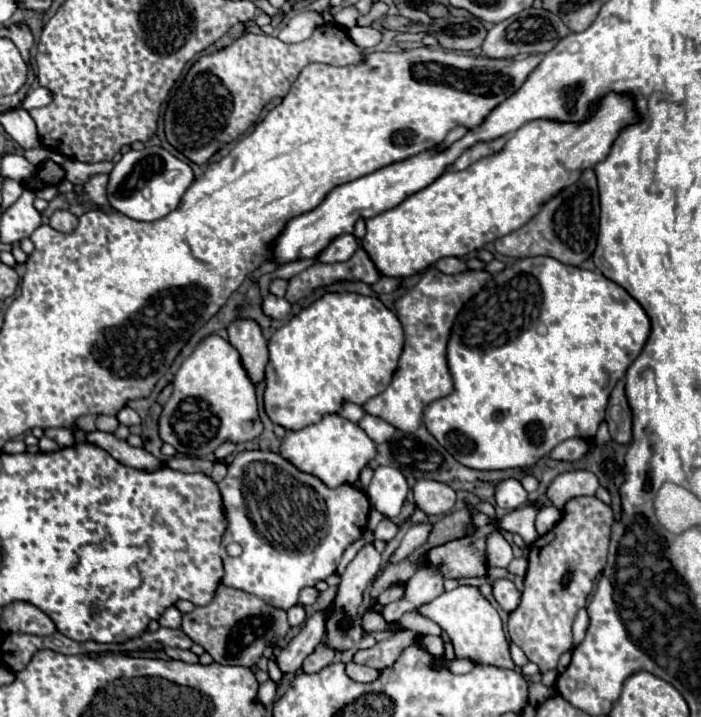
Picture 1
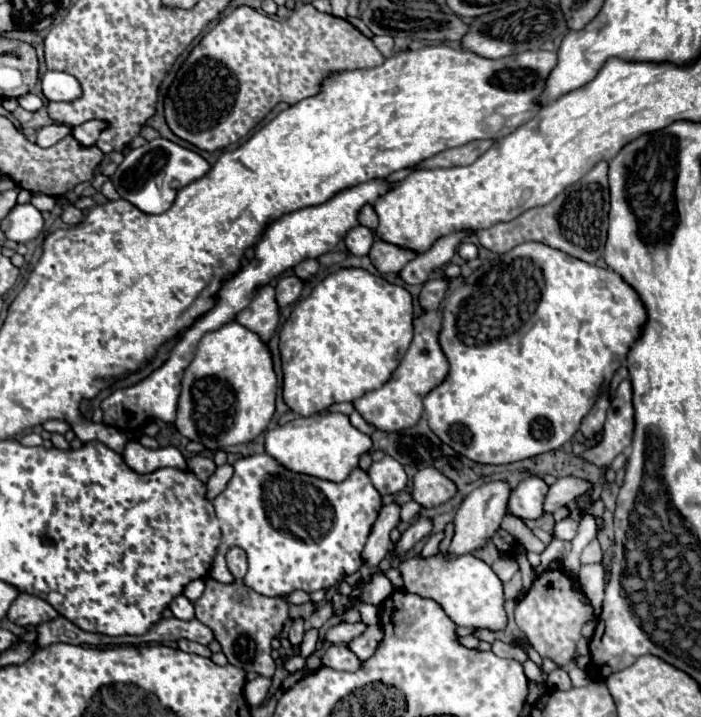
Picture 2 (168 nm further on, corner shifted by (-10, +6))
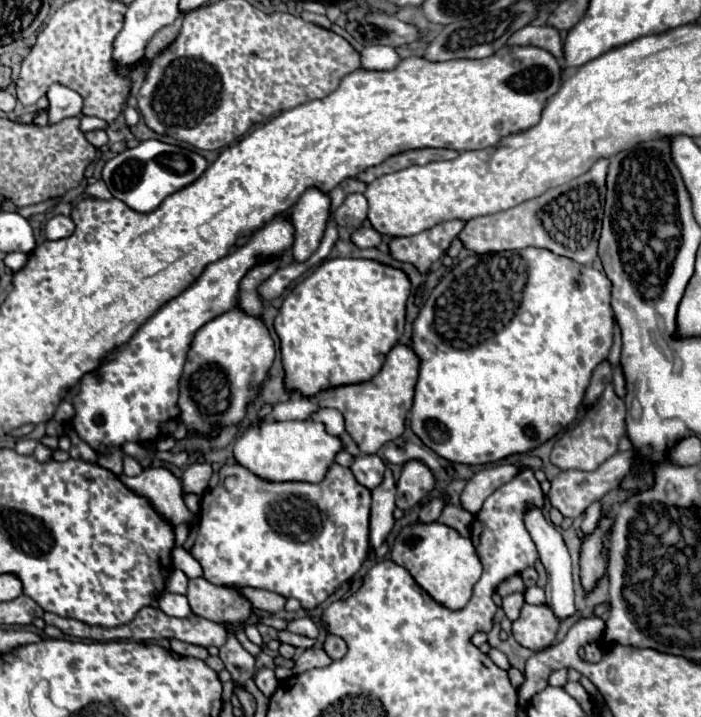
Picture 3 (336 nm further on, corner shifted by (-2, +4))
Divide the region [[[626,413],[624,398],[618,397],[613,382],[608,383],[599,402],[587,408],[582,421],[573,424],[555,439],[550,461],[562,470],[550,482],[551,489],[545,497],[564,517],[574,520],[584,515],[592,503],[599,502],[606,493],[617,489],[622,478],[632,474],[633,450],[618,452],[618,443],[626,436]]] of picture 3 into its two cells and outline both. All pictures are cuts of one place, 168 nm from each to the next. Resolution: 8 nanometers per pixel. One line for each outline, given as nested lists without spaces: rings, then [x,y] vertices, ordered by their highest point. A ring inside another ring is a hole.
[[[613,382],[605,386],[599,402],[587,408],[582,421],[564,430],[555,439],[550,461],[562,470],[595,471],[603,462],[618,453],[618,443],[626,436],[626,413],[624,398],[618,397]]]
[[[629,450],[616,453],[616,455],[603,462],[595,471],[561,470],[559,475],[550,482],[551,489],[549,489],[549,493],[545,497],[547,497],[552,507],[556,507],[564,517],[574,520],[576,517],[584,515],[585,510],[592,503],[599,502],[606,493],[617,489],[622,478],[627,474],[632,474],[633,462],[634,452]]]

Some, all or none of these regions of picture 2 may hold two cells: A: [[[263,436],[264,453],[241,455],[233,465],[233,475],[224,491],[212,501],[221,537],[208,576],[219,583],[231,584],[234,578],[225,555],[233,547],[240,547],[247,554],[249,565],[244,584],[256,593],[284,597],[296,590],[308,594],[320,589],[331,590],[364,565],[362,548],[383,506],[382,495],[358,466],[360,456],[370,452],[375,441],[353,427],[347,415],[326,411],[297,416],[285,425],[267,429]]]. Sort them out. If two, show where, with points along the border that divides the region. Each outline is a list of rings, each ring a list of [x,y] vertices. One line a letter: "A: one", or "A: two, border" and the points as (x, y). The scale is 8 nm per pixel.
A: two, border (264, 453), (289, 470), (333, 481), (342, 480), (357, 466)

